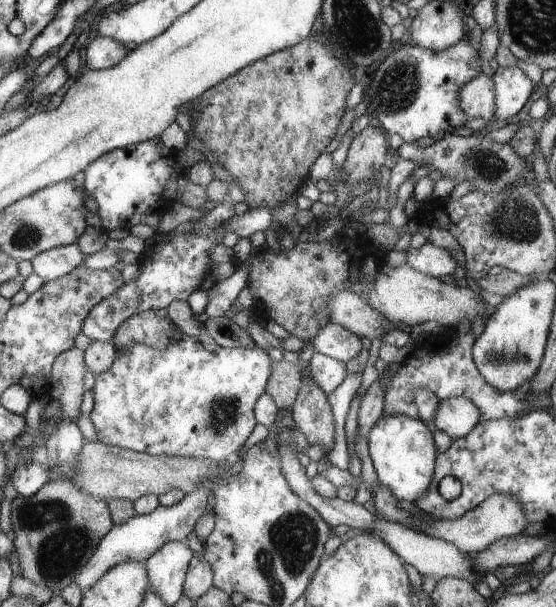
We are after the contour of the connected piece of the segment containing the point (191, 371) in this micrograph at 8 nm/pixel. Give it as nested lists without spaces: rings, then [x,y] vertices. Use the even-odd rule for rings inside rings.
[[[185,335],[164,350],[134,343],[122,354],[117,352],[108,370],[94,377],[94,408],[90,419],[98,441],[108,446],[119,446],[153,456],[195,456],[211,458],[219,463],[236,461],[239,456],[237,451],[255,429],[253,405],[267,393],[273,367],[274,362],[267,350],[256,345],[251,349],[220,348],[209,352],[199,340]]]

